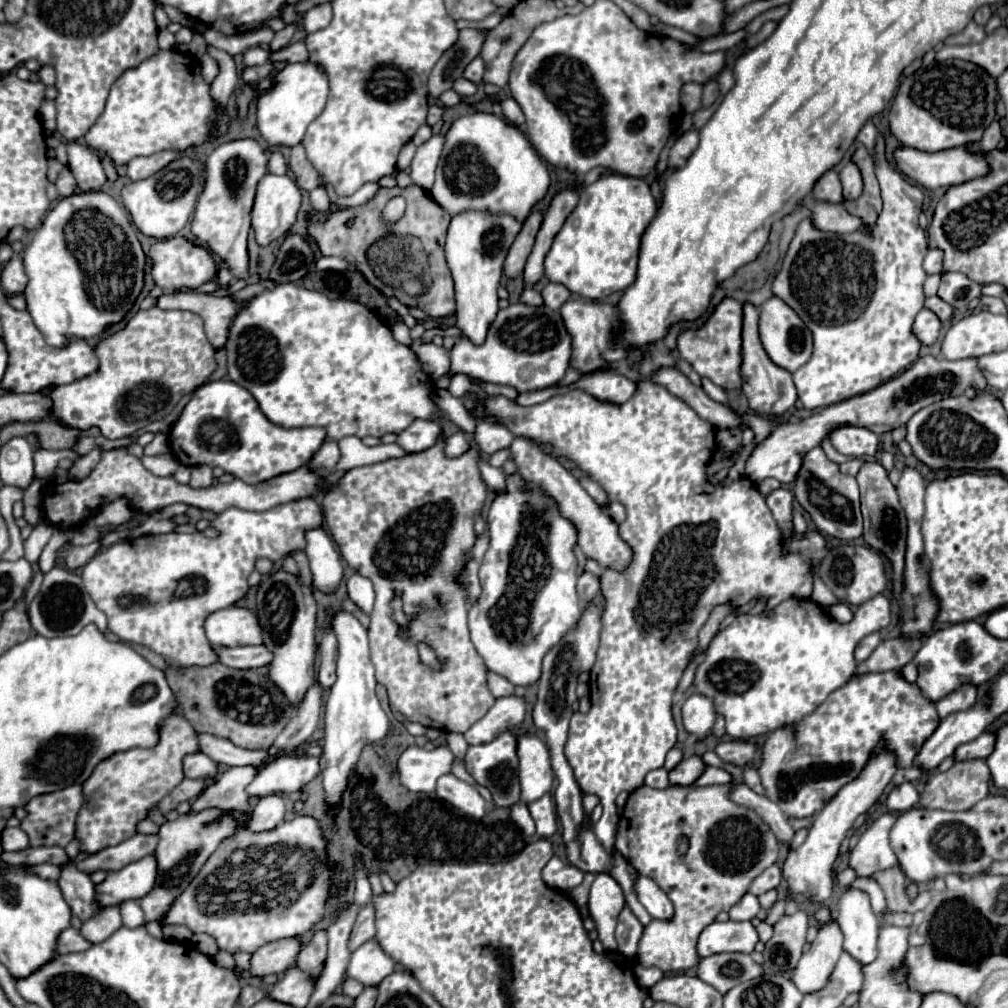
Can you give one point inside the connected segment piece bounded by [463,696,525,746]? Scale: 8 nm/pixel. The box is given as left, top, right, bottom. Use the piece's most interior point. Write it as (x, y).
(507, 713)

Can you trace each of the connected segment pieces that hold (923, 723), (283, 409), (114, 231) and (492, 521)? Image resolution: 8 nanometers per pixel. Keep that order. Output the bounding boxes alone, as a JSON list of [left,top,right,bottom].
[[757,670,939,818],[225,284,437,440],[23,192,145,348],[469,474,581,686]]

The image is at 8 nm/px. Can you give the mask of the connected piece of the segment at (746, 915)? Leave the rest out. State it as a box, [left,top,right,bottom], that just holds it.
[729,894,761,920]

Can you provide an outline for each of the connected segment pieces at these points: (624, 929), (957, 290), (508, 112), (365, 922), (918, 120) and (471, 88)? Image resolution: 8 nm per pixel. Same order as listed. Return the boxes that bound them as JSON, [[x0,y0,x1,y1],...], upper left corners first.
[[615,906,643,958],[939,272,981,308],[501,98,525,126],[349,906,375,952],[889,60,997,152],[453,78,477,96]]

